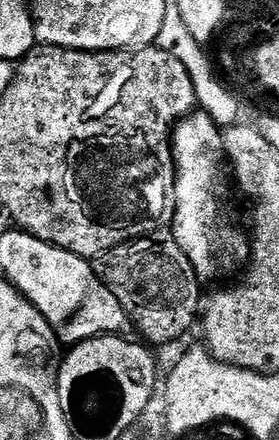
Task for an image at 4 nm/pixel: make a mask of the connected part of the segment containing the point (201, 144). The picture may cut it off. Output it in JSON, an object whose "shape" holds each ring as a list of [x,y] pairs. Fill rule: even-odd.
{"shape":[[[193,112],[180,119],[172,136],[172,156],[176,160],[176,197],[170,232],[200,279],[220,278],[250,254],[249,239],[234,227],[224,226],[223,198],[228,186],[224,183],[226,153],[221,127],[205,112]]]}

